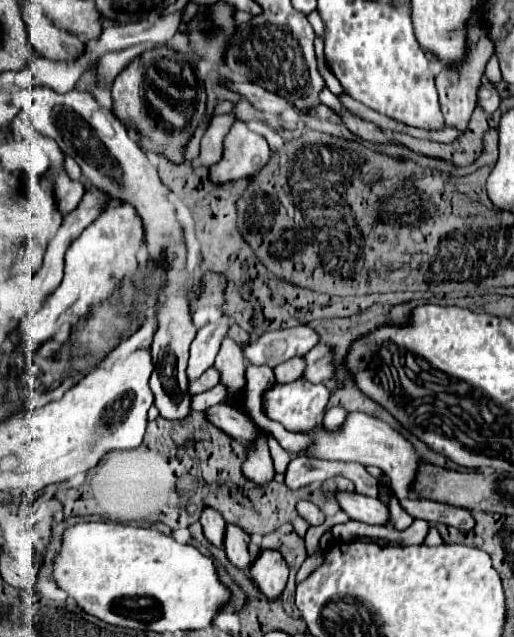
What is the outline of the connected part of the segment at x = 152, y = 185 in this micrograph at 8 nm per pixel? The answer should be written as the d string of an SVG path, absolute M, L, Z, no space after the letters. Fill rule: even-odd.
M35 88L33 100L27 102L25 112L31 118L31 124L43 136L53 138L59 144L59 148L65 152L65 156L71 156L79 164L83 176L91 182L91 186L99 186L99 190L107 190L107 194L111 194L111 200L127 202L127 204L135 206L135 212L139 212L139 218L143 220L143 228L145 228L147 252L149 252L151 260L155 264L163 266L163 270L165 270L165 290L163 290L159 308L155 312L157 332L155 332L153 344L151 344L151 360L153 360L155 370L151 374L149 386L151 386L153 396L155 396L155 406L159 408L163 418L167 418L167 420L185 418L191 412L191 406L189 406L191 396L187 392L189 382L187 382L187 376L185 376L185 368L187 368L187 360L189 360L189 344L193 342L197 328L191 320L191 308L189 308L191 306L191 294L187 292L187 280L189 280L187 262L185 262L187 244L185 244L185 238L183 238L183 226L175 218L175 206L169 202L169 188L163 186L163 182L157 176L157 168L149 162L147 154L139 148L139 144L129 136L127 128L113 116L113 112L109 108L103 110L91 94L77 92L77 90L71 90L67 94L57 94L57 92L51 92L49 88Z

